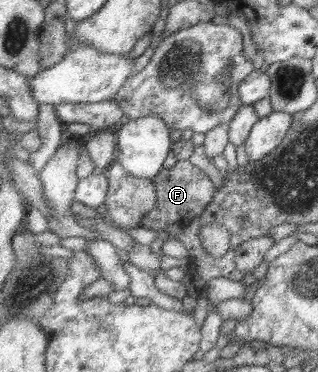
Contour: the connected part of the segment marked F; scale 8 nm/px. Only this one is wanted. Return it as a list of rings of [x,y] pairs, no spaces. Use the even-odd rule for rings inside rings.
[[[188,160],[177,161],[170,168],[162,168],[151,180],[155,187],[155,206],[147,214],[143,214],[139,226],[156,232],[171,224],[178,224],[180,227],[188,226],[193,218],[205,210],[205,206],[211,202],[216,190],[212,178],[191,165]]]

